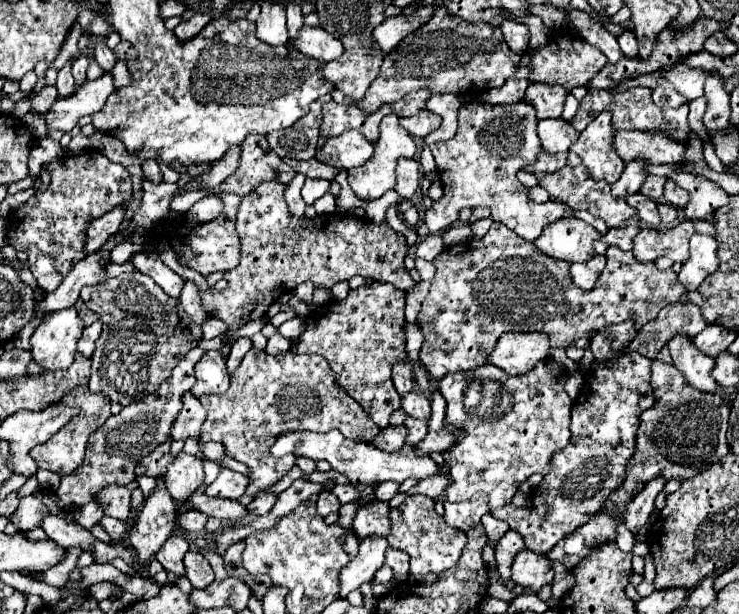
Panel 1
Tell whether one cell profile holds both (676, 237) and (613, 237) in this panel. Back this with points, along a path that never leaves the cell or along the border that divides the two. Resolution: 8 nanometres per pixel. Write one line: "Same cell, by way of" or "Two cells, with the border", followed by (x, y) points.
Two cells, with the border (631, 251), (633, 249), (634, 237), (636, 237), (636, 235), (640, 233), (642, 225)

